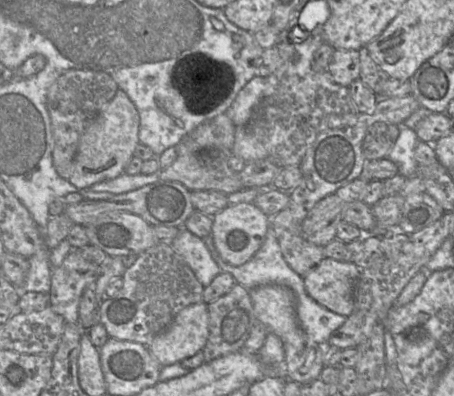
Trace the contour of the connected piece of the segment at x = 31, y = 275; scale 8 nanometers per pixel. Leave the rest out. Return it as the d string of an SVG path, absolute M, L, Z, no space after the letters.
M43 247L36 254L28 258L29 270L22 286L17 287L20 292L41 292L49 294L51 288L51 269L49 263L50 249Z

